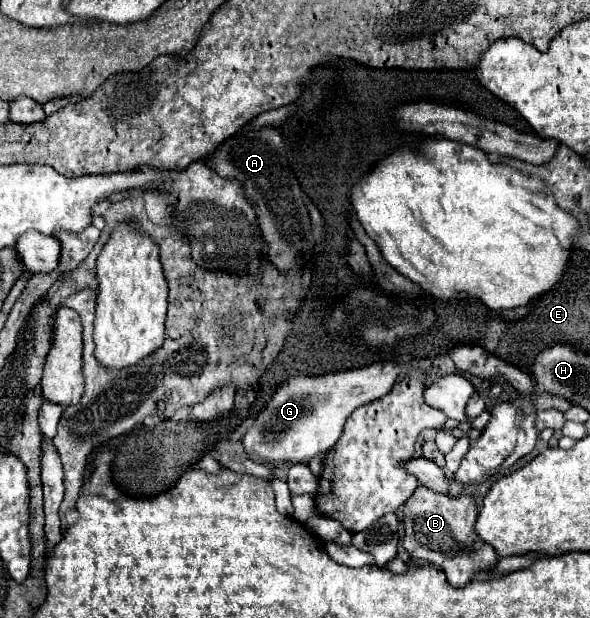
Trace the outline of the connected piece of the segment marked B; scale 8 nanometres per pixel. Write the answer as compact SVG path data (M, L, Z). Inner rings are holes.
M418 486L414 494L404 504L404 548L412 558L428 560L430 564L442 568L448 576L448 582L456 588L468 584L478 574L492 568L498 560L498 554L492 546L482 542L476 536L474 524L478 518L476 500L470 496L448 496L436 494L428 488Z

